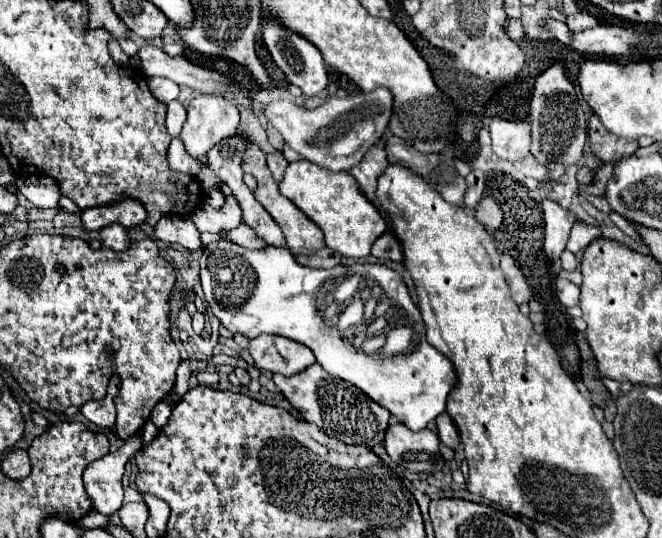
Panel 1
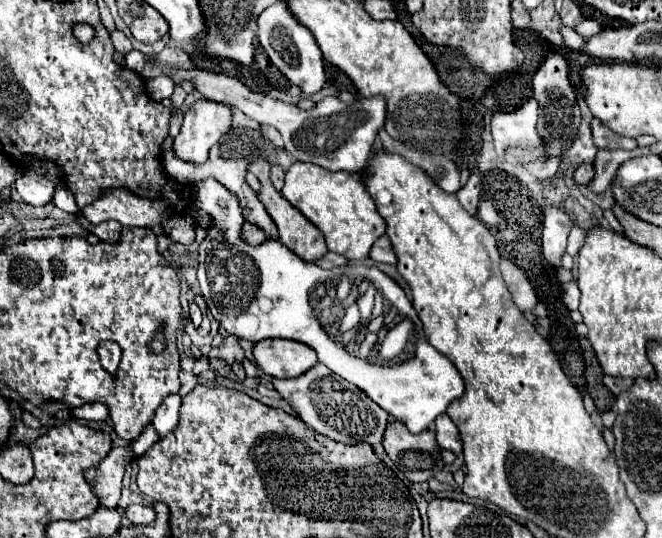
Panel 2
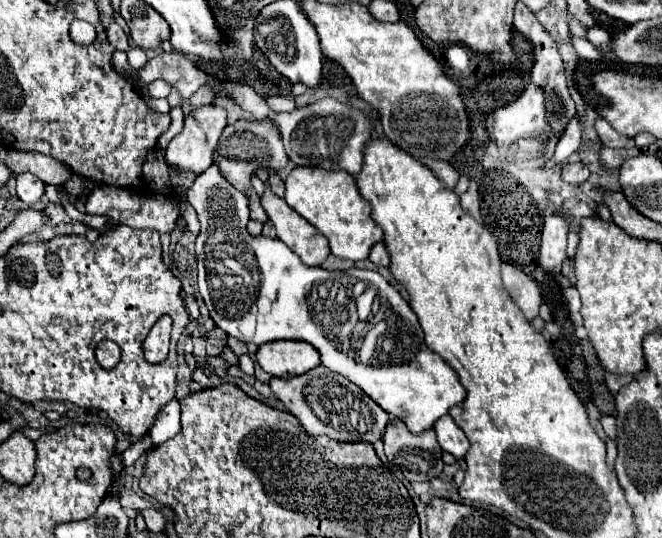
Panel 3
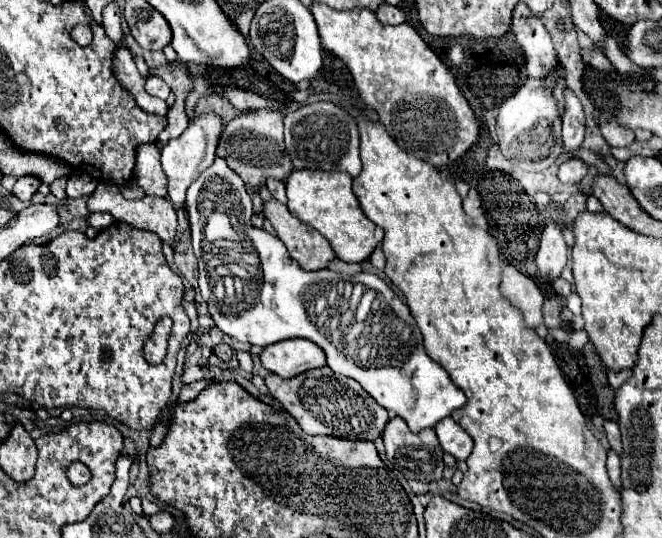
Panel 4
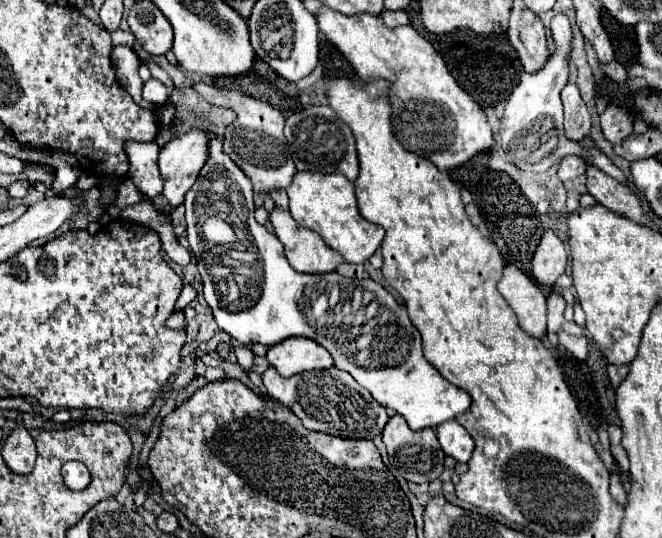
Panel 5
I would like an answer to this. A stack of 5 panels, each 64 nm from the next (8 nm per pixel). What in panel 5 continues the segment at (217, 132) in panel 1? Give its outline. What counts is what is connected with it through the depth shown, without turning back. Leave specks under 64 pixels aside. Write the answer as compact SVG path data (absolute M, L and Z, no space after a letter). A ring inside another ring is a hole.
M190 130L174 138L160 150L158 166L164 180L164 200L168 204L166 216L182 204L186 192L198 178L200 168L208 158L208 140L202 130Z

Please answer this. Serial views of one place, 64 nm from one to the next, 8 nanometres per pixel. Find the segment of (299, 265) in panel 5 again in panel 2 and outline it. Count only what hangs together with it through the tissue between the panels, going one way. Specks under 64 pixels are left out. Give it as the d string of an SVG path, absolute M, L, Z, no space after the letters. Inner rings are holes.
M256 160L248 170L250 170L250 172L260 180L260 184L262 184L262 190L258 192L258 200L264 204L266 212L270 214L270 218L272 218L274 224L278 226L278 238L280 238L280 242L282 242L284 246L288 246L294 254L298 254L304 262L316 262L320 256L324 256L324 254L328 252L328 248L326 248L326 240L324 240L322 232L318 232L318 228L314 228L314 224L310 224L310 222L302 216L302 212L294 210L294 206L290 206L288 200L282 198L280 192L274 190L274 186L272 186L272 182L270 182L270 164L268 164L266 160Z

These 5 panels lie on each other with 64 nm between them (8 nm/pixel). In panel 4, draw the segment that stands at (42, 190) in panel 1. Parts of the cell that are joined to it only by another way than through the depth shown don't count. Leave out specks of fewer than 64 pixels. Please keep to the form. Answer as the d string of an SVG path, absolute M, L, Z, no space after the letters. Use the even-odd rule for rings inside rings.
M22 176L22 178L18 178L18 182L14 184L12 194L26 202L26 200L30 200L30 198L36 194L38 186L40 186L40 180L36 180L34 176Z

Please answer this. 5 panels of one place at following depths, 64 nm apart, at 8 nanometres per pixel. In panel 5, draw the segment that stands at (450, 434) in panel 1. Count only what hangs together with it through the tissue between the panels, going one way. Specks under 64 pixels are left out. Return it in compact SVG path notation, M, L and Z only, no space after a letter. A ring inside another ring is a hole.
M444 422L436 428L438 432L438 440L440 446L444 450L444 454L452 456L456 462L468 462L472 452L474 452L474 442L470 438L470 434L456 422Z

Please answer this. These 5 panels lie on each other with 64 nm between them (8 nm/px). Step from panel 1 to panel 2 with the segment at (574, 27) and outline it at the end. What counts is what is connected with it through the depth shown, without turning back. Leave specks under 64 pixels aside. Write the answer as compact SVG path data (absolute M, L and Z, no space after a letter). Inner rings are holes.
M584 20L584 22L580 22L580 24L576 26L576 30L578 30L584 38L590 38L590 36L596 36L598 32L602 32L602 28L600 28L600 24L598 24L596 20Z

